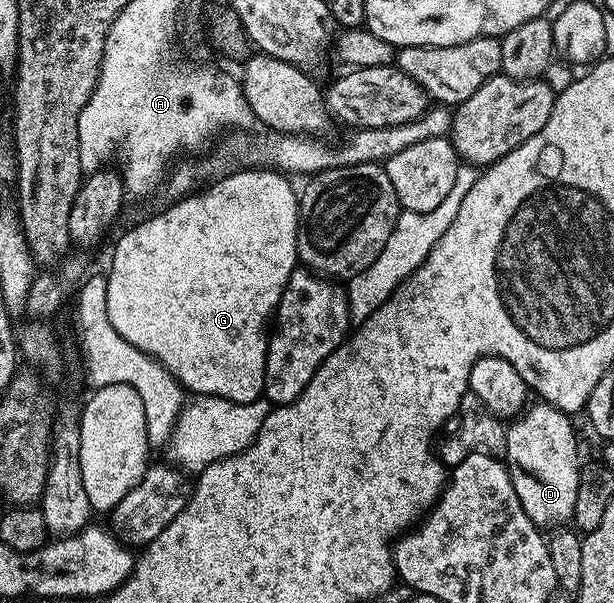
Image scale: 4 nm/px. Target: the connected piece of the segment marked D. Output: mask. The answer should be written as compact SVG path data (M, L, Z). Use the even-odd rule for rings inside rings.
M549 405L547 409L537 409L528 417L528 421L520 416L518 425L514 420L507 430L512 432L512 448L507 451L506 461L511 466L514 491L518 495L518 503L526 513L532 524L541 529L548 529L551 525L563 526L572 521L574 503L578 499L578 483L580 482L581 462L578 453L572 449L577 441L568 441L568 428L573 425L569 414L561 409ZM516 465L516 466L515 466ZM564 521L564 522L563 522Z

